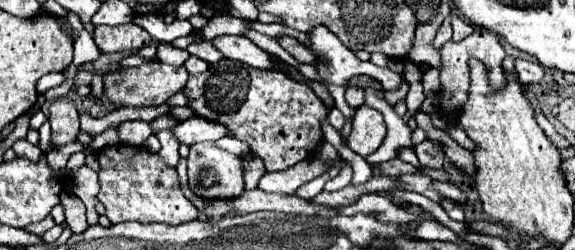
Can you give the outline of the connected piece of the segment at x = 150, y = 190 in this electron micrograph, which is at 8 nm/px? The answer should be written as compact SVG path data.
M114 145L104 147L98 153L100 161L100 195L98 199L106 207L106 217L110 223L126 223L126 221L140 221L148 223L166 223L166 225L180 225L186 221L194 221L198 217L196 207L184 197L178 183L176 169L164 165L160 155L146 151L144 147L132 145Z

